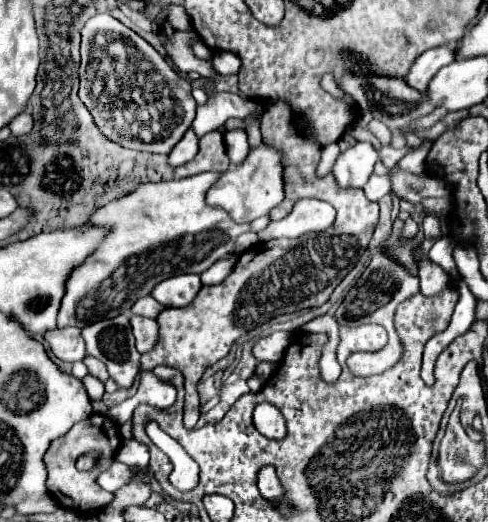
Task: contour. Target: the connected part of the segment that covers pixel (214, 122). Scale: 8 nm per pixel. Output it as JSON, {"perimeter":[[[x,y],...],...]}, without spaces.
{"perimeter":[[[214,93],[206,105],[198,107],[192,129],[198,137],[222,127],[230,117],[246,119],[250,115],[260,117],[262,105],[254,99],[246,99],[234,93]]]}

